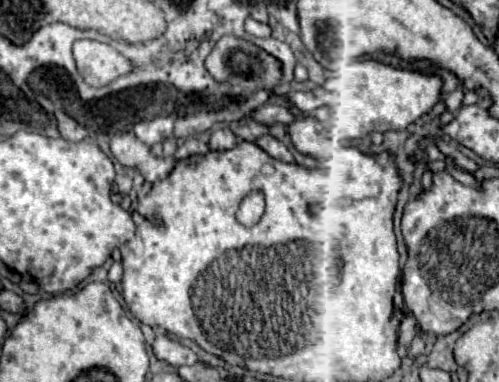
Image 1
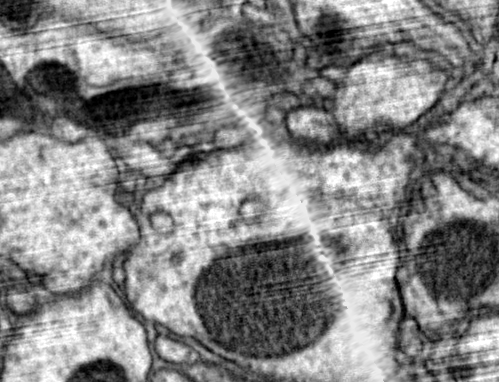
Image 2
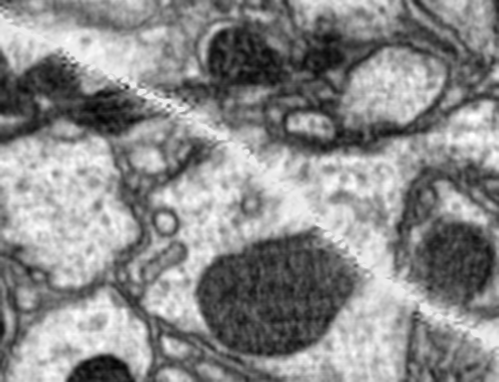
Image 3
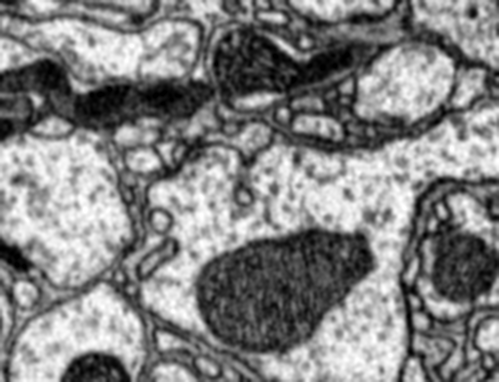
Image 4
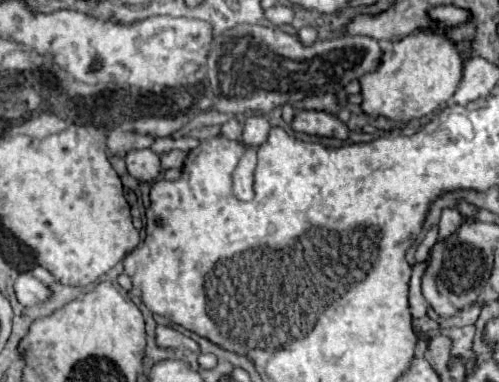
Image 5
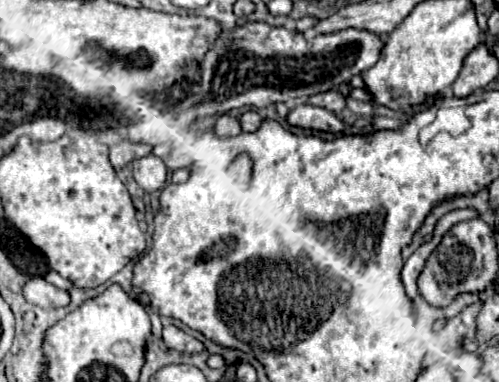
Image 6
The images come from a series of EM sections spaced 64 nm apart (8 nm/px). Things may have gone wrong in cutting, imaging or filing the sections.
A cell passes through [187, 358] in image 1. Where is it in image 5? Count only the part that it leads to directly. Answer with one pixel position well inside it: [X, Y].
[167, 338]

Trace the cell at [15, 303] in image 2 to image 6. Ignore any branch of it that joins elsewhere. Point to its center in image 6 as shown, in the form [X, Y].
[37, 291]

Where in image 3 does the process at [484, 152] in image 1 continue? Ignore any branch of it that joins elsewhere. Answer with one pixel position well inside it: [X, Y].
[309, 290]

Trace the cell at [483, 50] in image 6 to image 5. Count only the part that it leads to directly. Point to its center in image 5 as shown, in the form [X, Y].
[480, 76]

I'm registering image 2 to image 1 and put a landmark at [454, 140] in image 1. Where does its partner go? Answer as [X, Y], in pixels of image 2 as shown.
[451, 142]

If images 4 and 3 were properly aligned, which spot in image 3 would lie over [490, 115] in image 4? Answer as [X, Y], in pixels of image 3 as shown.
[485, 112]

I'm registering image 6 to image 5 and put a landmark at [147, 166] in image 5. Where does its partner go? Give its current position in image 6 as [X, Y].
[153, 170]

